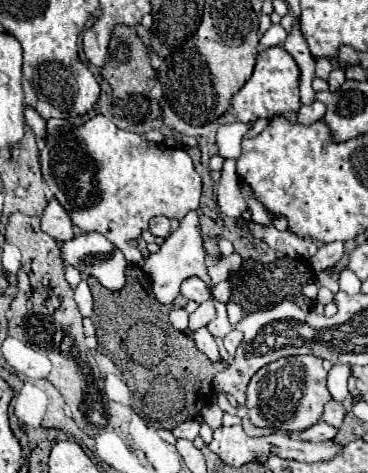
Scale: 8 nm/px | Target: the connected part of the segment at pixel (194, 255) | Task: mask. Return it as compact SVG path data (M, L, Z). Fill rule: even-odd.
M190 212L182 218L180 222L180 228L174 230L166 242L160 246L160 252L156 254L150 254L142 266L142 270L150 276L152 280L152 290L154 290L154 296L162 302L162 304L172 304L178 296L178 288L180 284L188 278L188 276L198 276L202 278L204 282L210 284L210 276L206 272L206 260L204 260L204 248L202 248L202 234L200 234L200 224L198 224L198 218L196 218L196 212Z

